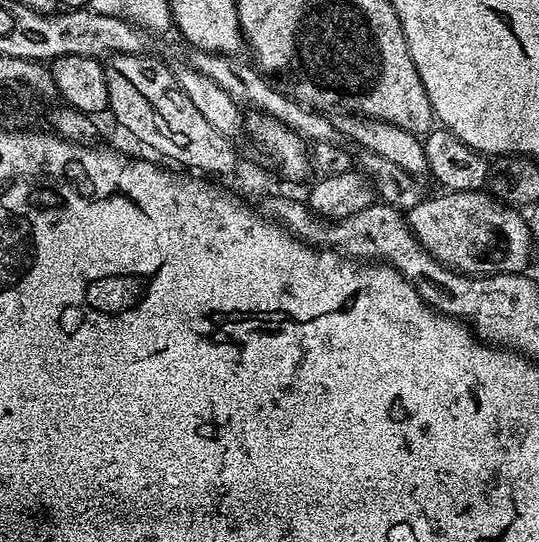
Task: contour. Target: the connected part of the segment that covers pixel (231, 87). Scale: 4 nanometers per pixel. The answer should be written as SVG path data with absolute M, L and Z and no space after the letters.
M193 50L191 54L190 66L198 73L210 77L210 81L222 85L222 89L226 89L226 93L230 93L230 97L235 99L238 104L246 105L246 103L249 103L247 105L249 108L263 111L265 115L282 121L282 125L294 129L309 144L341 142L340 128L335 122L330 123L326 119L328 117L325 114L319 113L309 108L306 104L292 98L291 95L281 90L279 86L269 82L255 66L252 66L250 63L249 65L243 63L240 57L215 55L213 51L198 50Z

